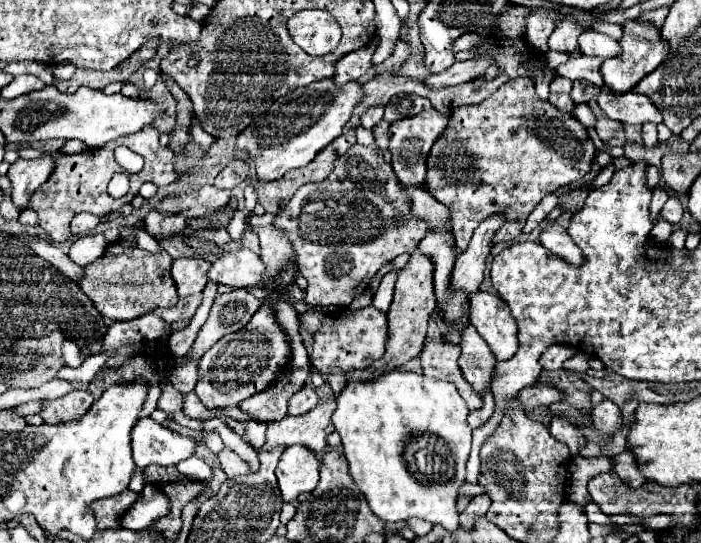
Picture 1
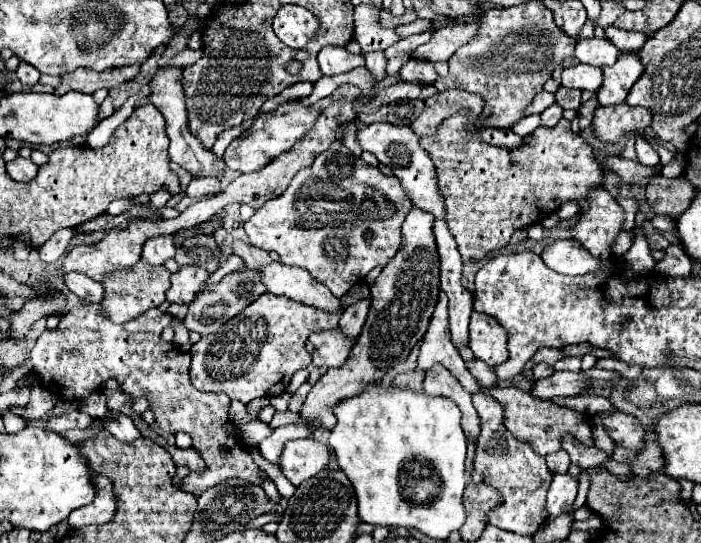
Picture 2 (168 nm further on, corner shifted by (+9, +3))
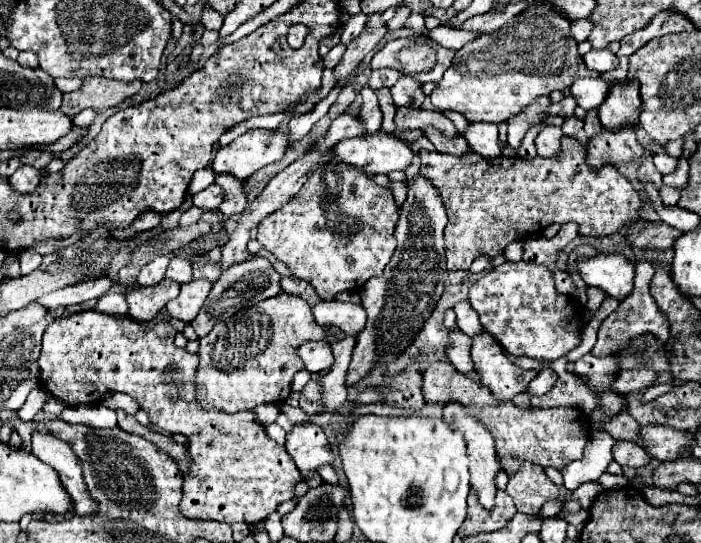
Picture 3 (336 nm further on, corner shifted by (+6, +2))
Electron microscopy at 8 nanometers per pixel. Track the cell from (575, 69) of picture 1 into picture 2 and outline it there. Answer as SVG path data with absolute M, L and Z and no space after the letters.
M577 64L577 66L563 68L561 82L567 88L579 88L579 90L593 90L593 92L597 92L601 82L603 82L603 74L601 74L601 68L597 68L597 66Z

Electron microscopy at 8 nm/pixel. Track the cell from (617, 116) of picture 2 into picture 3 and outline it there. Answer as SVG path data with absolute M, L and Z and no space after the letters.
M634 127L620 131L602 129L598 137L588 141L588 165L592 169L602 169L604 165L616 165L640 159L644 147L636 141L634 131L636 131Z

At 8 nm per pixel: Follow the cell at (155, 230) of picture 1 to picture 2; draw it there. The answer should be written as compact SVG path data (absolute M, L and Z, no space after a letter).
M157 236L157 238L149 238L143 244L143 258L147 258L151 264L163 264L165 260L173 258L175 254L175 244L173 244L173 236Z

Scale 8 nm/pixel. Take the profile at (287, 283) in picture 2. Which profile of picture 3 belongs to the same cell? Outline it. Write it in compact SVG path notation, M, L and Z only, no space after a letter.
M322 301L312 307L318 325L334 325L340 329L336 339L344 339L348 335L358 335L364 329L366 313L362 305L340 303L340 301Z

